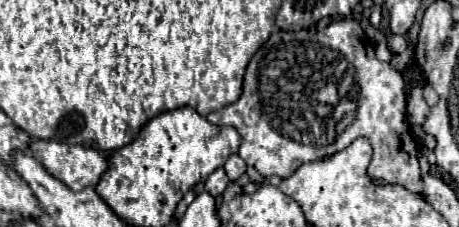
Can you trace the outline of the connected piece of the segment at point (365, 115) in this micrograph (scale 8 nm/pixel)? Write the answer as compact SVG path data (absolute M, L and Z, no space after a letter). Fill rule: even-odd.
M352 18L338 20L326 26L320 32L276 32L268 38L266 44L252 56L246 76L242 96L220 110L210 112L208 122L212 124L228 124L238 128L242 134L240 158L254 166L262 176L292 176L302 164L324 160L332 154L344 150L344 146L352 144L358 136L368 136L374 148L372 164L368 176L372 180L384 180L386 184L402 184L408 192L422 194L424 180L418 166L420 144L414 140L410 132L410 124L406 120L406 84L398 70L394 70L388 62L380 62L374 54L372 42L366 38L360 24ZM324 88L336 88L334 100L324 100Z

